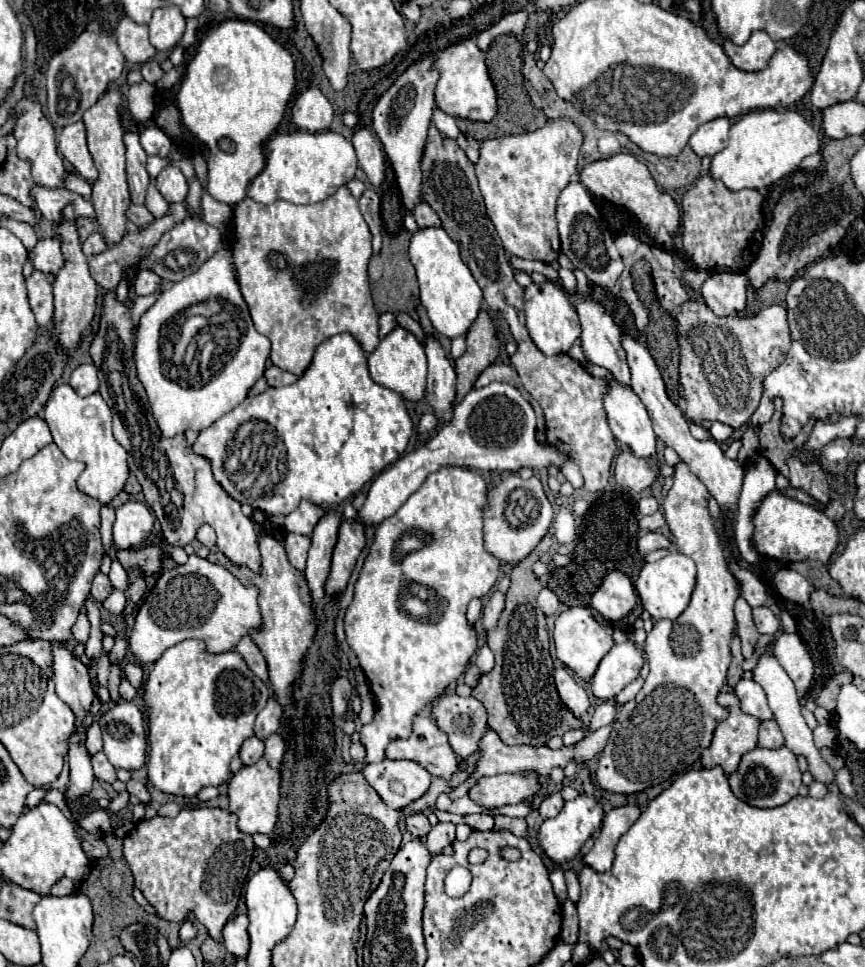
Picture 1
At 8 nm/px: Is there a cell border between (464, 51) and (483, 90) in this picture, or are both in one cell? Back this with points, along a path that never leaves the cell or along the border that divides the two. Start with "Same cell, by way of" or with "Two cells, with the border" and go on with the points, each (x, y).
Same cell, by way of (471, 78)

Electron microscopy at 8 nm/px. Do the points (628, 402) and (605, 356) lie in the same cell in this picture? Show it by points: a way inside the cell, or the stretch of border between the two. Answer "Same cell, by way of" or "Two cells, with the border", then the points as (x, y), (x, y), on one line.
Two cells, with the border (589, 362), (607, 369), (612, 379), (615, 379), (620, 385), (631, 387)

